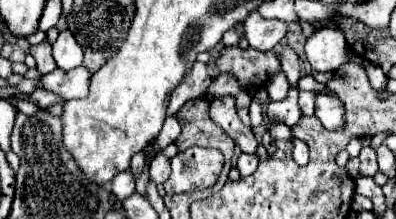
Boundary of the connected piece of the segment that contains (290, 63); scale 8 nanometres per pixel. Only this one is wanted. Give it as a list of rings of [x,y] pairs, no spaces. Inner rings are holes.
[[[284,45],[280,51],[280,63],[282,63],[282,71],[286,73],[290,85],[296,85],[300,79],[300,59],[288,45]]]

